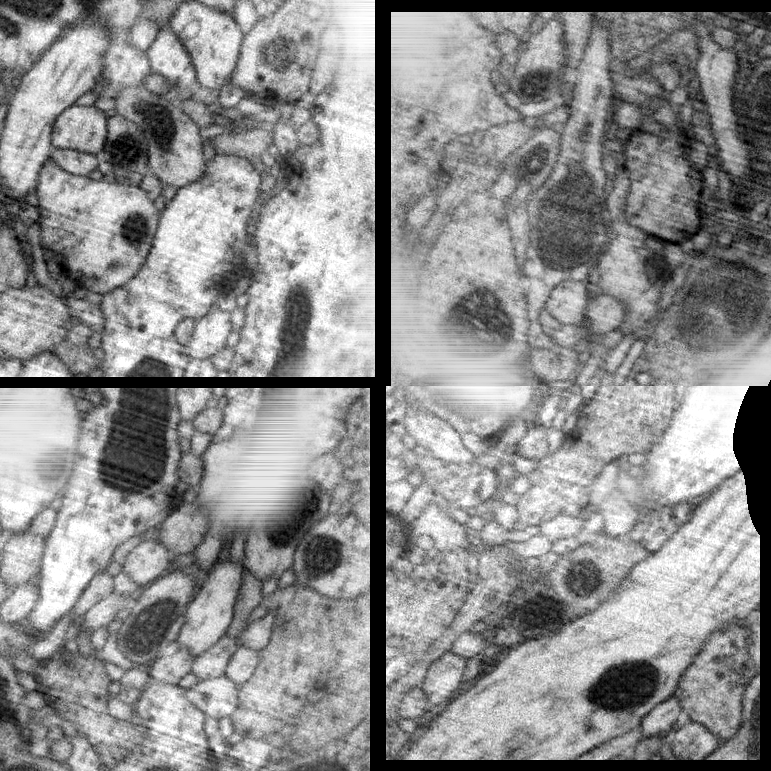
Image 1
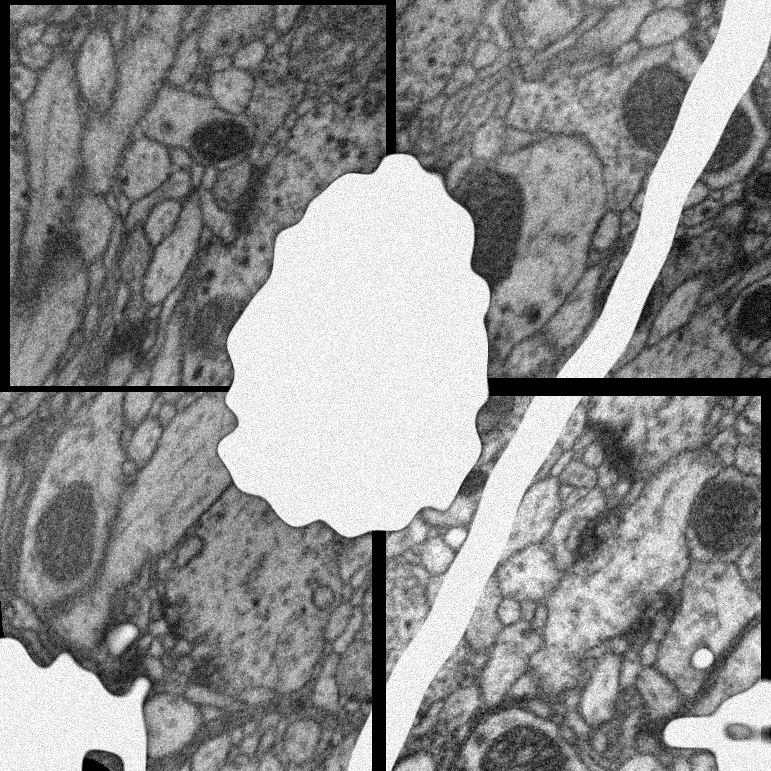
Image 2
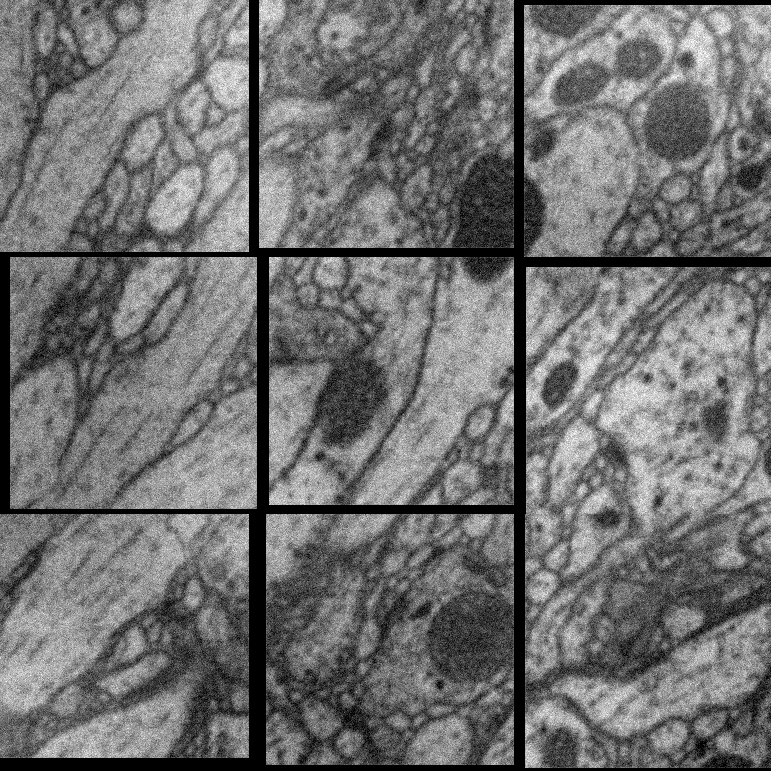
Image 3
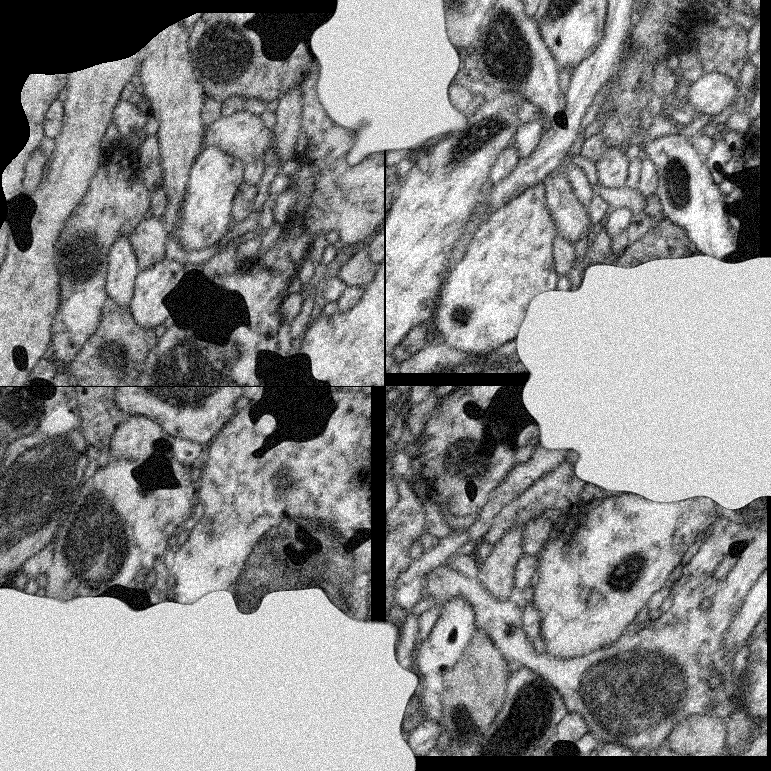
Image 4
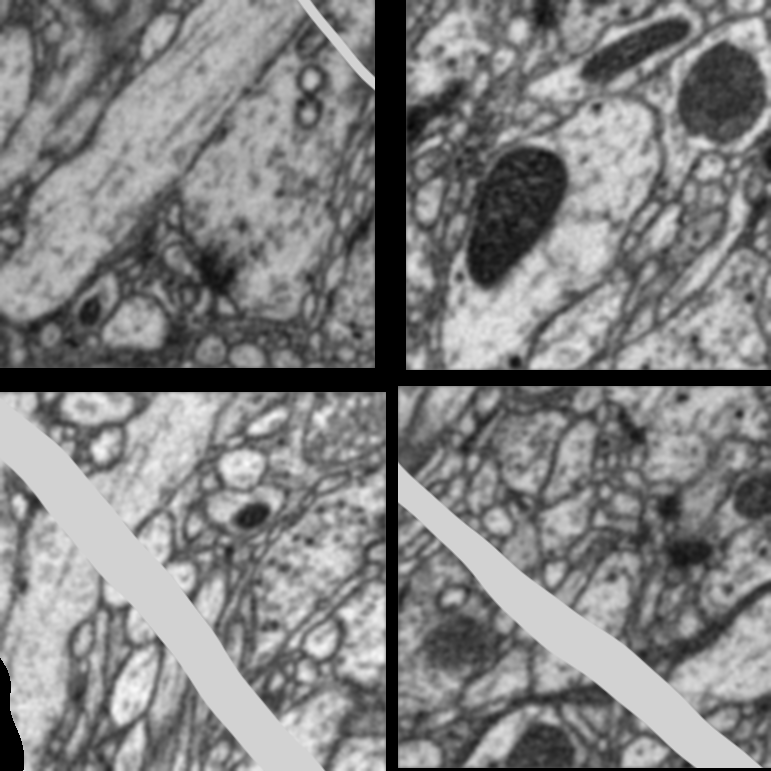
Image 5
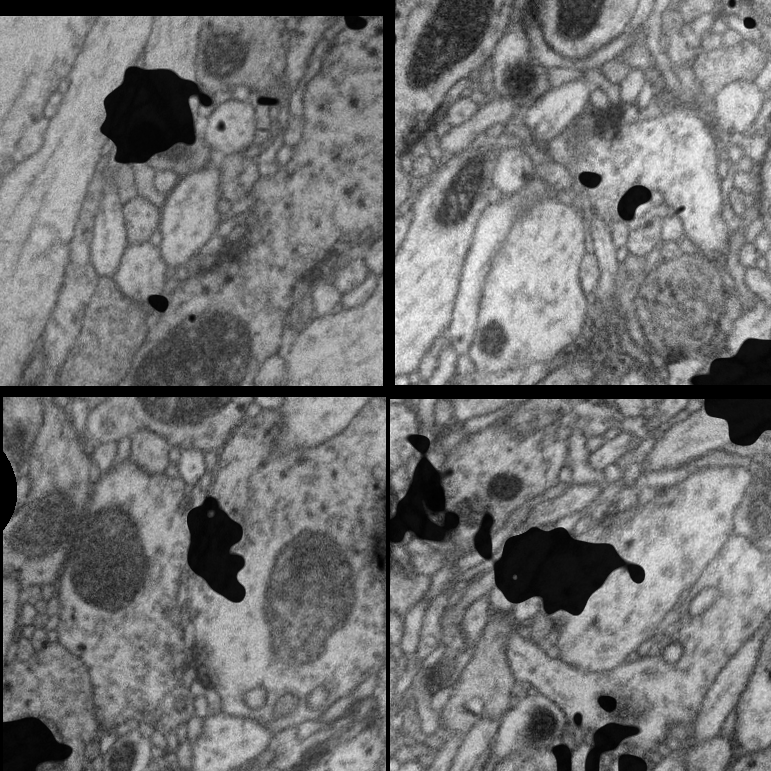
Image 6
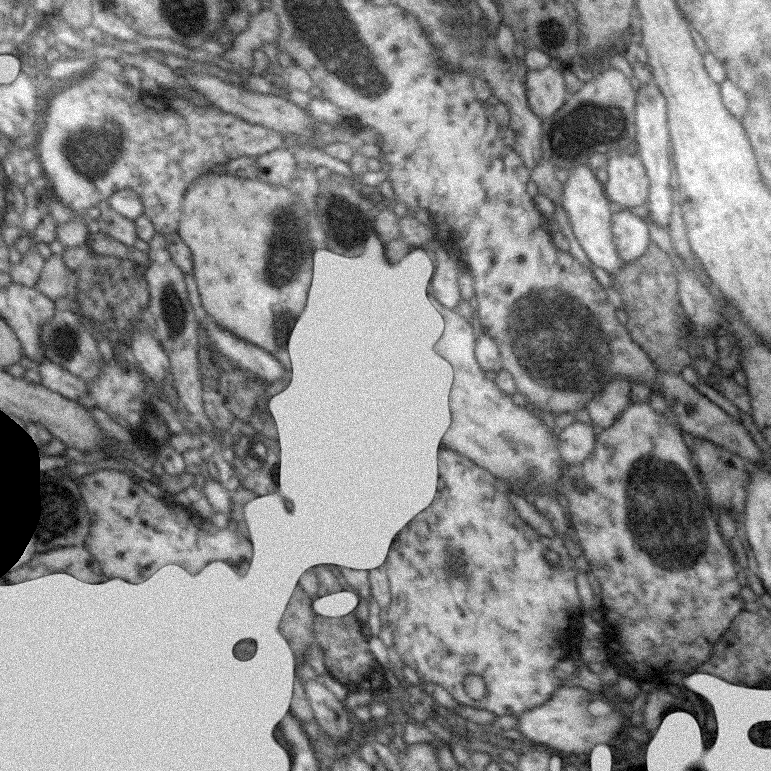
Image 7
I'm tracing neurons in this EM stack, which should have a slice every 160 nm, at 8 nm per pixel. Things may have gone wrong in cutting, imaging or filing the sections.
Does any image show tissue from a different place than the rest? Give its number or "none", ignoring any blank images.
1

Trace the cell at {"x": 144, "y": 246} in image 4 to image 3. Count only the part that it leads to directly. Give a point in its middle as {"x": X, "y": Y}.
{"x": 144, "y": 138}

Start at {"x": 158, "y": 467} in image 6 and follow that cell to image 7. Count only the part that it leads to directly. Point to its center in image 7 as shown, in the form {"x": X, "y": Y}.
{"x": 611, "y": 403}

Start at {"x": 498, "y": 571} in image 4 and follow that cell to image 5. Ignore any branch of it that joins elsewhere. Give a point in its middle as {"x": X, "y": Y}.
{"x": 573, "y": 468}

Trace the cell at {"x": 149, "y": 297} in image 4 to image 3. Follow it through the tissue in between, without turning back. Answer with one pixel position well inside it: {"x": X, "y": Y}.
{"x": 169, "y": 211}

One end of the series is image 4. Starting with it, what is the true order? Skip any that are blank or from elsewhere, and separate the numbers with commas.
4, 6, 7, 2, 5, 3

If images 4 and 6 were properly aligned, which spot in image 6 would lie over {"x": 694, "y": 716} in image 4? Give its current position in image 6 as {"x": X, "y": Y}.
{"x": 702, "y": 743}

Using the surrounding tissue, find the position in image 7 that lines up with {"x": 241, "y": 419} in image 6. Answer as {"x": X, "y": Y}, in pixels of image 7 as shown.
{"x": 520, "y": 407}

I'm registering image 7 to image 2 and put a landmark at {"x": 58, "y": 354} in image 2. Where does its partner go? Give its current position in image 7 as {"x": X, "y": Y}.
{"x": 727, "y": 338}

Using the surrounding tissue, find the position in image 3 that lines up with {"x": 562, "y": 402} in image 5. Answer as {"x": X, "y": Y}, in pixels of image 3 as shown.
{"x": 554, "y": 426}

